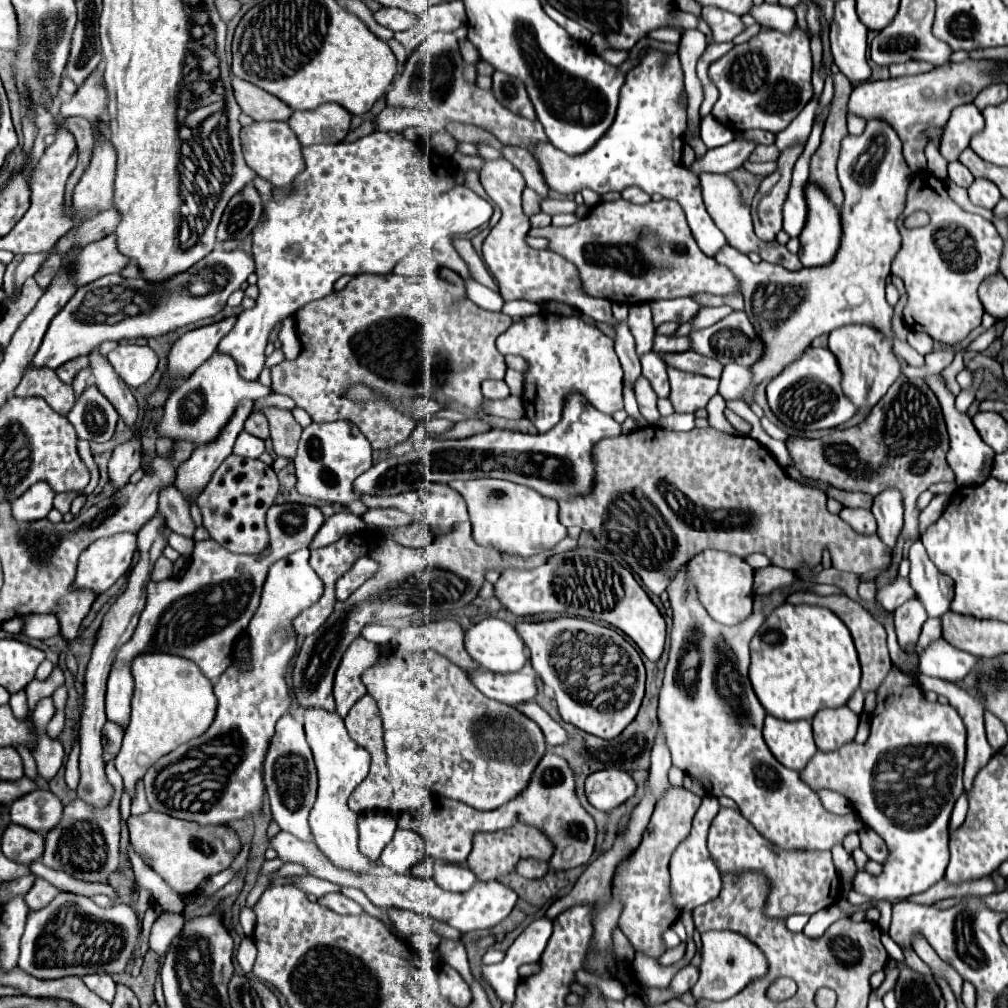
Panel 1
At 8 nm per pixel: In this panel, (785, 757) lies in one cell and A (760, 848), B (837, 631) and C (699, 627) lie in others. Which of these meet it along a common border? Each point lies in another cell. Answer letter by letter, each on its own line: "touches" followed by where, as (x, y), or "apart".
A: apart
B: touches (788, 720)
C: touches (770, 750)

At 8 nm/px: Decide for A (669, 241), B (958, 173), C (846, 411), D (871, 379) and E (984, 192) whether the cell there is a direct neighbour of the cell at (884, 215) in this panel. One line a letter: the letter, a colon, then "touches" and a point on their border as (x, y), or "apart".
A: touches (731, 271)
B: apart
C: touches (790, 363)
D: touches (875, 329)
E: apart

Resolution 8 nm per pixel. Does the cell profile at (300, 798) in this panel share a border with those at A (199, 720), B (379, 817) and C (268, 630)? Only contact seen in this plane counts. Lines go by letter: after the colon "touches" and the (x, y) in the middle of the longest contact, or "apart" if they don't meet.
A: apart
B: apart
C: touches (268, 747)

